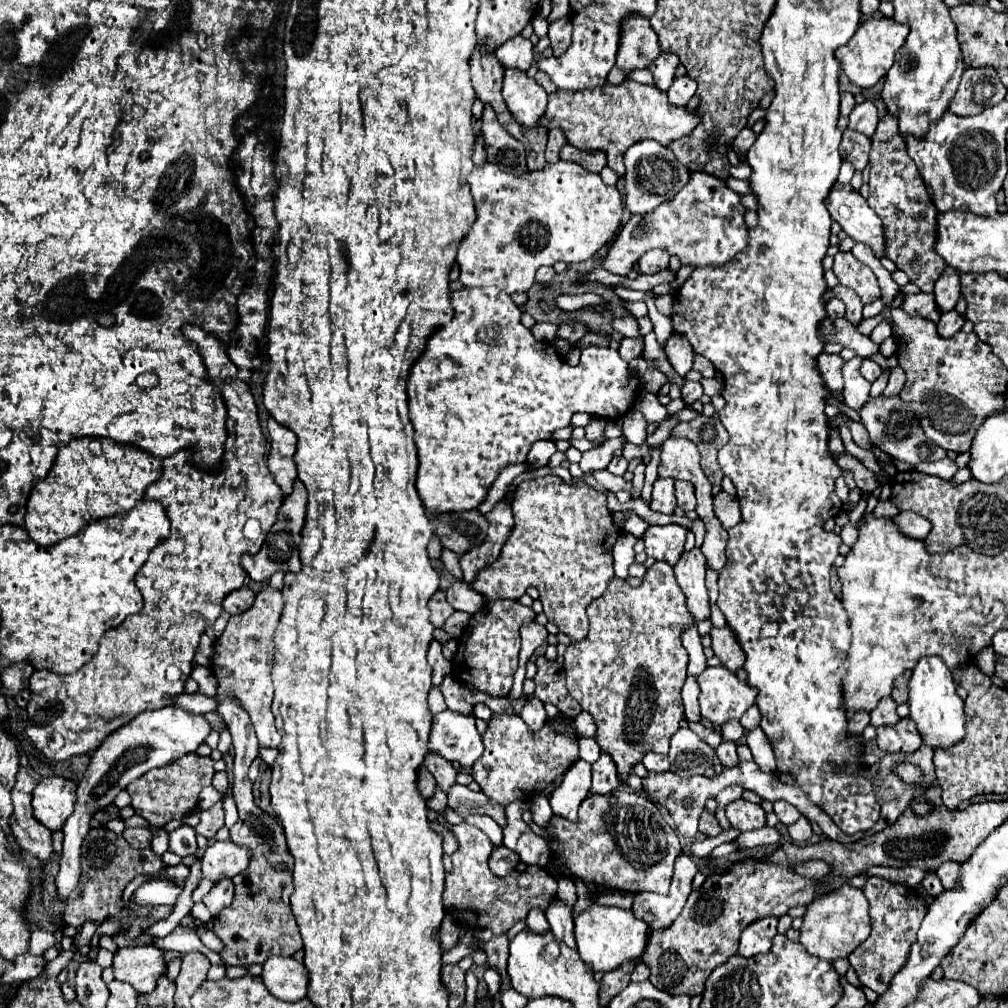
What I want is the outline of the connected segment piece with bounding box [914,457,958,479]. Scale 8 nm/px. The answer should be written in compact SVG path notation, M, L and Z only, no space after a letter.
M942 459L942 461L936 461L936 463L918 463L914 469L918 471L924 471L924 473L930 473L930 475L938 475L938 477L944 477L944 479L952 479L954 473L958 471L958 465L956 461L952 459Z

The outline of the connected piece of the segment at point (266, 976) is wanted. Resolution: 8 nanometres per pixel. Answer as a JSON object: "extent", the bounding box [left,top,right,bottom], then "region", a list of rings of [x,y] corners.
{"extent":[262,957,308,1001],"region":[[[268,957],[262,965],[262,981],[266,989],[282,1001],[300,1001],[308,991],[306,967],[292,957]]]}

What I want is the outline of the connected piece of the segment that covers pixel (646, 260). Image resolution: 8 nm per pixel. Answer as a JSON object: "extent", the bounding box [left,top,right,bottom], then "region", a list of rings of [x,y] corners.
{"extent":[638,249,670,275],"region":[[[654,249],[654,251],[644,253],[644,257],[640,257],[638,267],[640,267],[640,273],[654,275],[654,273],[666,269],[668,267],[668,261],[670,261],[668,253],[664,253],[662,249]]]}

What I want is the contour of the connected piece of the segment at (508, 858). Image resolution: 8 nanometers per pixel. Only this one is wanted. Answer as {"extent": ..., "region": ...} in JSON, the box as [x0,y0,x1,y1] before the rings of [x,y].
{"extent":[490,845,520,877],"region":[[[500,845],[500,847],[494,847],[492,855],[490,855],[490,869],[498,875],[498,877],[504,877],[508,875],[516,865],[520,863],[520,857],[516,857],[516,853],[512,853],[508,847]]]}

